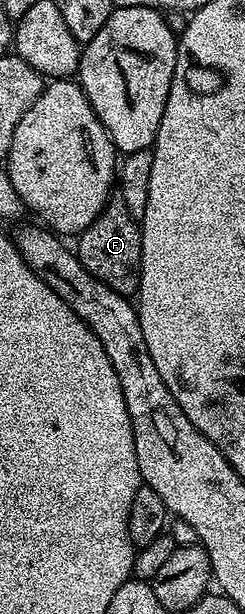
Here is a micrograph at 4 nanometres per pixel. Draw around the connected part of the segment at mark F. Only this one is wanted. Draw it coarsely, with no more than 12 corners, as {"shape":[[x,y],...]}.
{"shape":[[108,200],[77,241],[81,263],[124,295],[138,290],[143,230]]}

